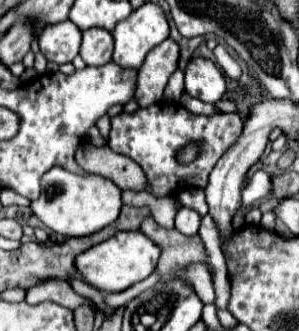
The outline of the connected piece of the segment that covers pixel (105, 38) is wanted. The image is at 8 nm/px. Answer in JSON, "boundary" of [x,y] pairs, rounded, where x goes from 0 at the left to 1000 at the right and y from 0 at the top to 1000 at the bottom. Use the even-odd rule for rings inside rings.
{"boundary":[[[298,85],[278,97],[271,175],[298,199],[344,199],[371,181],[378,163],[378,109],[351,85]]]}

